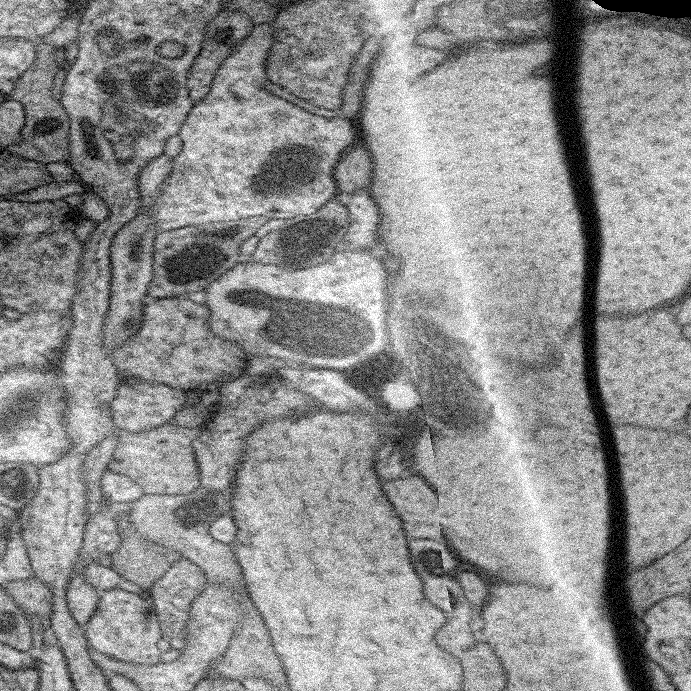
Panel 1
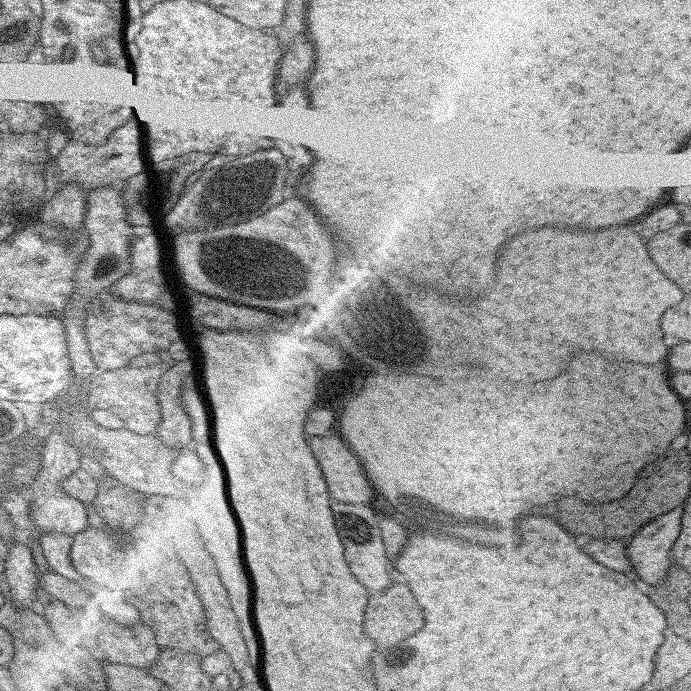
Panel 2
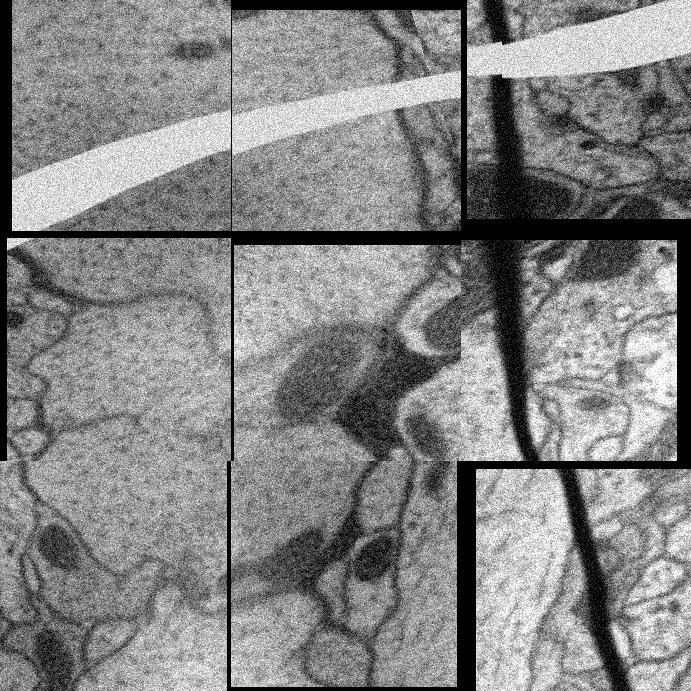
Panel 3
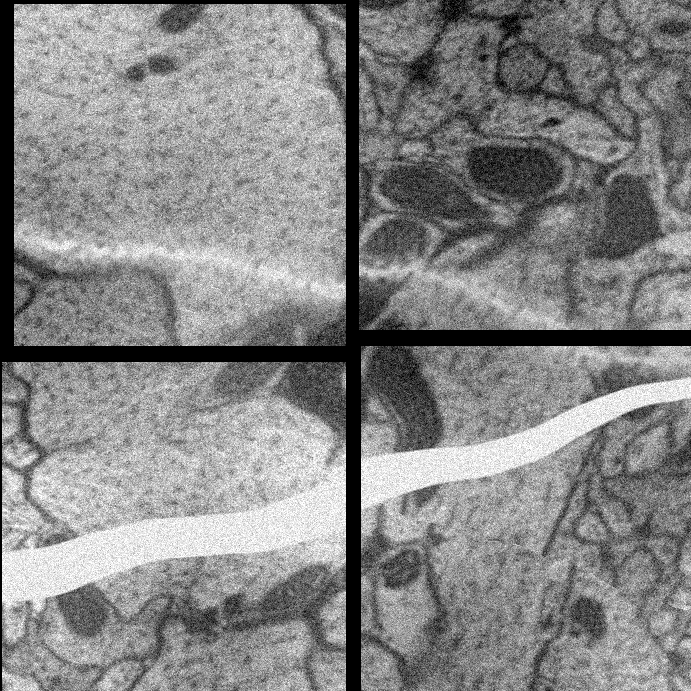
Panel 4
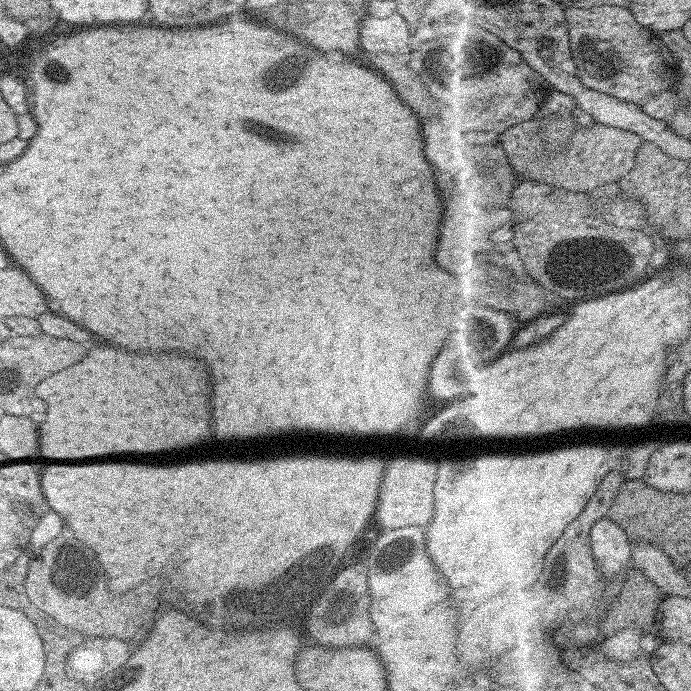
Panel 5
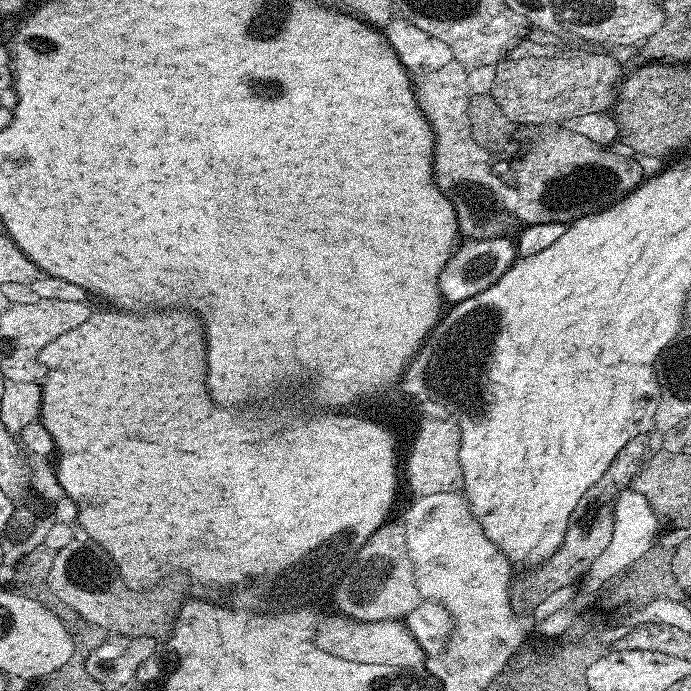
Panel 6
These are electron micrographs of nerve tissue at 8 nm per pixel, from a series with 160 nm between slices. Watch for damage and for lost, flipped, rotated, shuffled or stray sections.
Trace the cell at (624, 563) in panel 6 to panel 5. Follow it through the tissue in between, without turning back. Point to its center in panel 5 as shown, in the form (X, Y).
(612, 548)

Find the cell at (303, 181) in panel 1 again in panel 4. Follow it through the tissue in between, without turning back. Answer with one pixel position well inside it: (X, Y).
(460, 77)

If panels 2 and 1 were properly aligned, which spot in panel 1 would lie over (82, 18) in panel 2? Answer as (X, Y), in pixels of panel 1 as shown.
(100, 116)

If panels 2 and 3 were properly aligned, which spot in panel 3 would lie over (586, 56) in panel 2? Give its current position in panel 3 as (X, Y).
(112, 108)

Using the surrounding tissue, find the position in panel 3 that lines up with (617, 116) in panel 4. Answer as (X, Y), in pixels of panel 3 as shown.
(650, 150)

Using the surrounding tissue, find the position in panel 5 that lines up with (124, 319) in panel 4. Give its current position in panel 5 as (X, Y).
(170, 390)

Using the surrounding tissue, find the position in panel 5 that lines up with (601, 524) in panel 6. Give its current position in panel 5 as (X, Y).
(579, 561)

